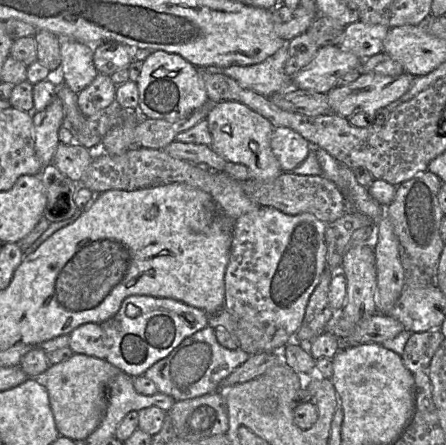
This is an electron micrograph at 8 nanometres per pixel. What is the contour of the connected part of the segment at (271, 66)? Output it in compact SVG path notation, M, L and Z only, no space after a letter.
M287 44L261 63L248 66L209 66L210 73L224 74L238 82L240 86L255 91L264 97L272 94L296 90L292 77L285 72L288 57Z

